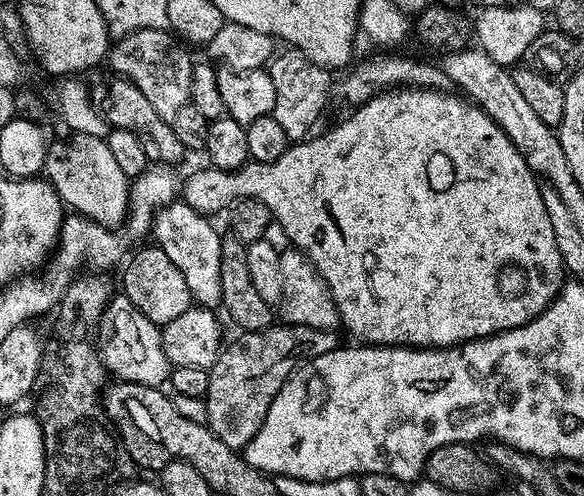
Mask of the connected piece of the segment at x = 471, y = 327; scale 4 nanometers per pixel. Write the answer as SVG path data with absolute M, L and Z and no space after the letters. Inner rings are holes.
M399 88L399 89L397 89L397 90L391 90L391 91L389 91L389 92L379 92L379 93L378 93L378 95L376 95L376 96L373 96L373 97L371 97L371 99L370 99L370 100L368 100L368 101L366 101L366 103L364 103L364 104L359 104L359 105L357 105L357 107L355 107L355 108L354 108L354 109L353 109L353 111L351 111L351 112L354 112L354 113L352 113L352 114L351 114L351 116L350 116L350 117L348 117L348 118L347 118L347 120L342 120L342 121L340 121L340 122L339 122L339 124L338 124L338 125L336 125L336 126L335 126L335 128L330 128L330 129L328 129L328 130L327 130L327 132L326 132L326 133L324 133L324 134L323 134L323 136L318 136L318 137L316 137L316 138L315 138L315 140L312 140L312 139L313 139L313 138L306 138L306 139L304 139L304 140L302 140L302 141L301 141L301 142L294 142L294 143L291 143L291 145L290 145L290 147L289 147L289 148L287 148L287 150L286 150L286 152L285 152L285 153L284 153L284 154L280 154L280 158L276 158L276 162L256 162L256 161L255 161L255 160L252 160L252 159L249 159L249 160L247 160L247 162L246 162L246 165L244 165L244 167L242 167L242 168L240 168L240 169L238 169L238 171L237 171L237 172L225 172L225 171L224 171L224 170L220 170L220 169L219 169L219 168L215 168L215 167L213 167L213 166L205 166L205 167L206 167L206 168L198 168L198 169L196 169L196 170L195 170L195 172L194 172L194 173L192 173L192 174L191 174L191 176L190 176L190 177L188 177L188 178L187 178L187 180L186 180L186 177L185 177L185 180L184 180L184 183L183 183L183 184L182 184L182 185L181 185L181 188L180 188L180 196L181 196L181 199L182 199L182 200L183 200L183 201L184 201L184 203L185 203L185 204L187 204L187 205L188 205L188 206L192 206L192 210L196 210L196 211L197 211L197 212L200 212L200 213L202 213L202 215L203 215L203 216L208 216L208 217L211 217L211 218L214 218L214 217L217 217L217 216L216 216L216 214L217 214L217 212L222 212L222 211L223 211L223 212L222 212L222 213L225 213L225 212L226 212L226 211L227 211L227 209L229 209L229 208L230 208L230 207L231 207L231 204L232 204L232 198L253 198L253 199L255 199L255 200L259 200L259 201L260 201L260 202L264 202L264 206L268 206L268 210L269 210L269 211L270 211L270 215L271 215L271 217L272 217L272 220L273 220L273 223L275 223L275 224L279 224L279 225L280 225L280 226L281 226L281 227L282 227L282 229L283 229L283 230L284 230L284 234L288 234L288 238L289 238L289 239L290 239L290 242L291 242L291 245L293 245L293 247L295 247L295 248L297 248L297 249L298 249L298 251L300 251L300 252L303 252L303 253L304 253L304 255L305 255L305 256L307 256L307 257L308 257L308 259L310 259L310 261L311 261L311 262L312 262L312 266L313 266L313 267L314 267L314 268L315 268L315 270L317 270L317 271L318 271L318 272L319 272L319 273L320 273L320 274L321 274L321 276L322 276L322 277L323 277L323 278L324 278L324 282L325 282L325 283L326 283L326 285L327 285L327 286L328 286L328 290L329 290L329 291L330 291L330 293L331 293L331 294L332 294L332 298L333 298L333 299L334 299L334 301L335 301L335 302L336 302L336 310L337 310L337 311L338 311L338 318L339 318L339 321L340 321L340 324L341 324L341 327L342 327L342 328L343 328L343 329L344 329L344 328L345 328L345 327L346 327L346 328L347 328L347 330L348 330L348 331L350 331L350 332L351 332L351 334L352 334L352 335L354 335L354 336L355 336L355 338L356 338L356 339L358 339L358 340L355 340L355 341L358 341L358 342L361 342L361 343L362 343L362 344L363 344L363 345L366 345L366 346L385 346L385 347L388 347L388 348L397 348L397 347L399 347L399 348L451 348L451 347L452 347L452 345L453 345L453 344L463 344L463 343L464 343L464 342L468 342L468 341L469 341L469 340L476 340L476 339L479 339L479 338L481 338L481 337L484 337L484 336L494 336L494 335L496 335L496 333L498 333L498 332L507 332L507 331L508 331L508 330L512 330L512 329L513 329L513 328L522 328L522 327L524 327L524 325L525 325L525 324L527 324L527 323L528 323L528 322L532 322L532 321L533 321L533 320L534 320L534 319L536 319L536 318L537 318L537 317L538 317L538 316L539 316L539 315L540 315L540 313L541 313L541 312L542 312L542 311L543 311L543 310L545 310L545 309L546 309L546 308L547 308L547 307L548 307L548 305L550 305L550 302L551 302L551 300L553 300L553 299L554 299L554 297L555 297L555 296L557 296L557 294L558 294L558 290L559 290L559 288L561 288L561 287L562 287L562 285L563 285L563 283L564 283L564 265L563 265L563 263L562 263L562 259L561 259L561 258L560 258L560 250L556 250L556 238L555 238L555 236L554 236L554 235L552 235L552 222L551 222L551 221L550 221L550 220L549 220L549 218L548 218L548 210L544 210L544 198L543 198L543 197L542 197L542 188L541 188L541 187L540 187L540 183L539 183L539 184L538 184L538 180L539 180L539 177L538 177L538 176L537 176L537 175L536 175L536 174L535 174L535 172L534 172L534 171L532 171L532 170L531 170L531 169L530 169L530 167L529 167L529 166L528 166L528 162L524 162L524 154L520 154L520 150L516 150L516 146L515 146L515 145L514 145L514 144L513 144L513 142L512 142L512 141L510 141L510 139L509 139L509 138L508 138L508 134L504 134L504 130L503 130L503 129L502 129L502 127L501 127L501 126L499 126L499 125L498 125L498 124L497 124L497 122L496 122L496 121L494 121L494 119L493 119L493 118L492 118L492 117L491 117L491 116L489 116L489 115L488 115L488 114L487 114L487 112L486 112L486 111L485 111L485 110L484 110L484 109L483 109L483 108L480 108L480 107L478 107L478 105L477 105L477 104L475 104L475 103L473 103L473 102L471 102L471 101L470 101L470 100L469 100L469 99L466 99L466 98L463 98L463 97L462 97L462 96L461 96L461 95L458 95L458 96L459 96L459 97L458 97L458 96L450 96L450 95L451 95L451 93L450 93L450 92L449 92L449 91L445 91L445 92L436 92L436 91L434 91L434 89L433 89L433 88Z

